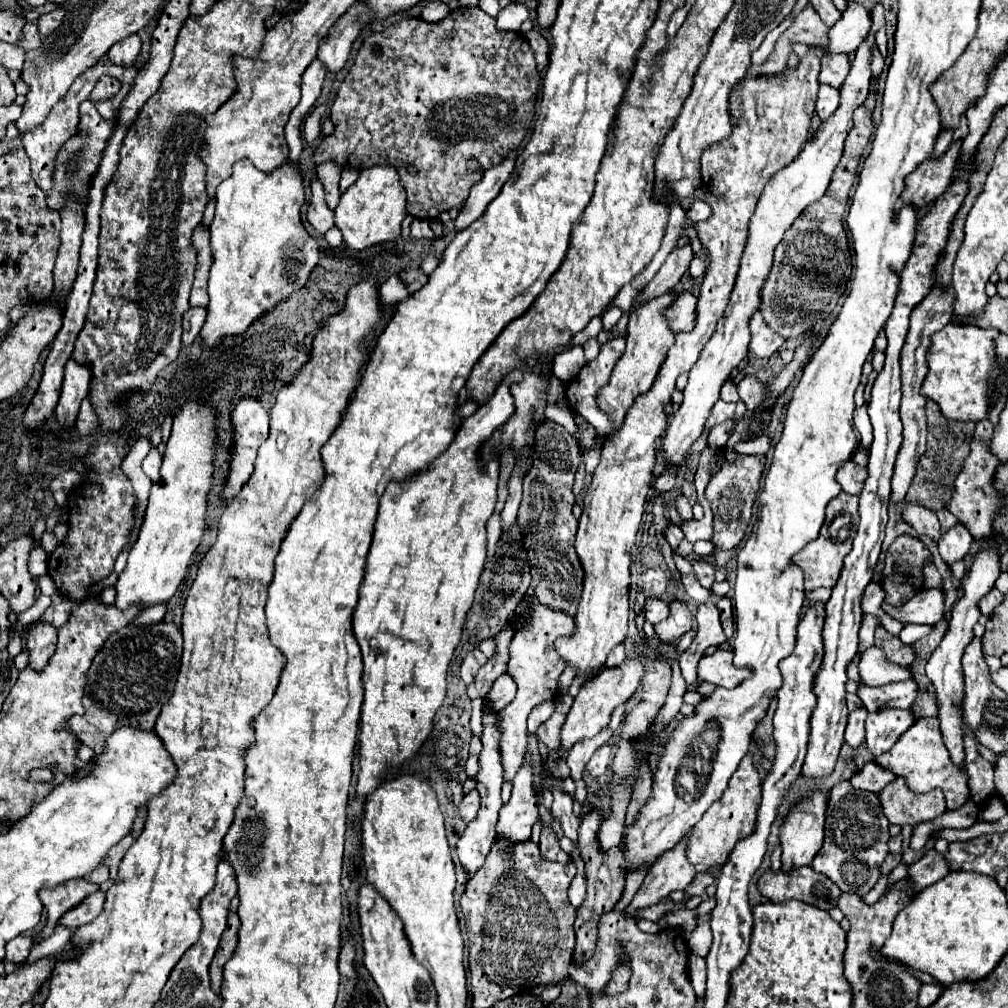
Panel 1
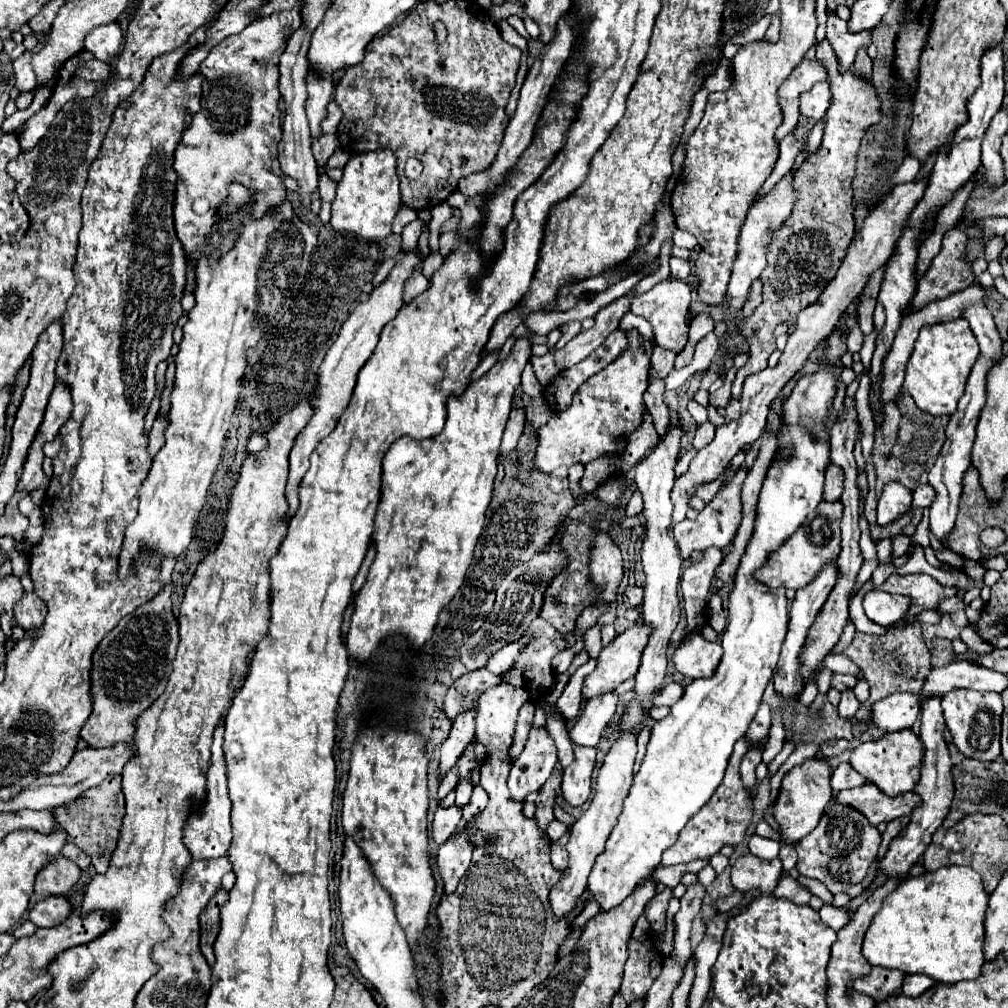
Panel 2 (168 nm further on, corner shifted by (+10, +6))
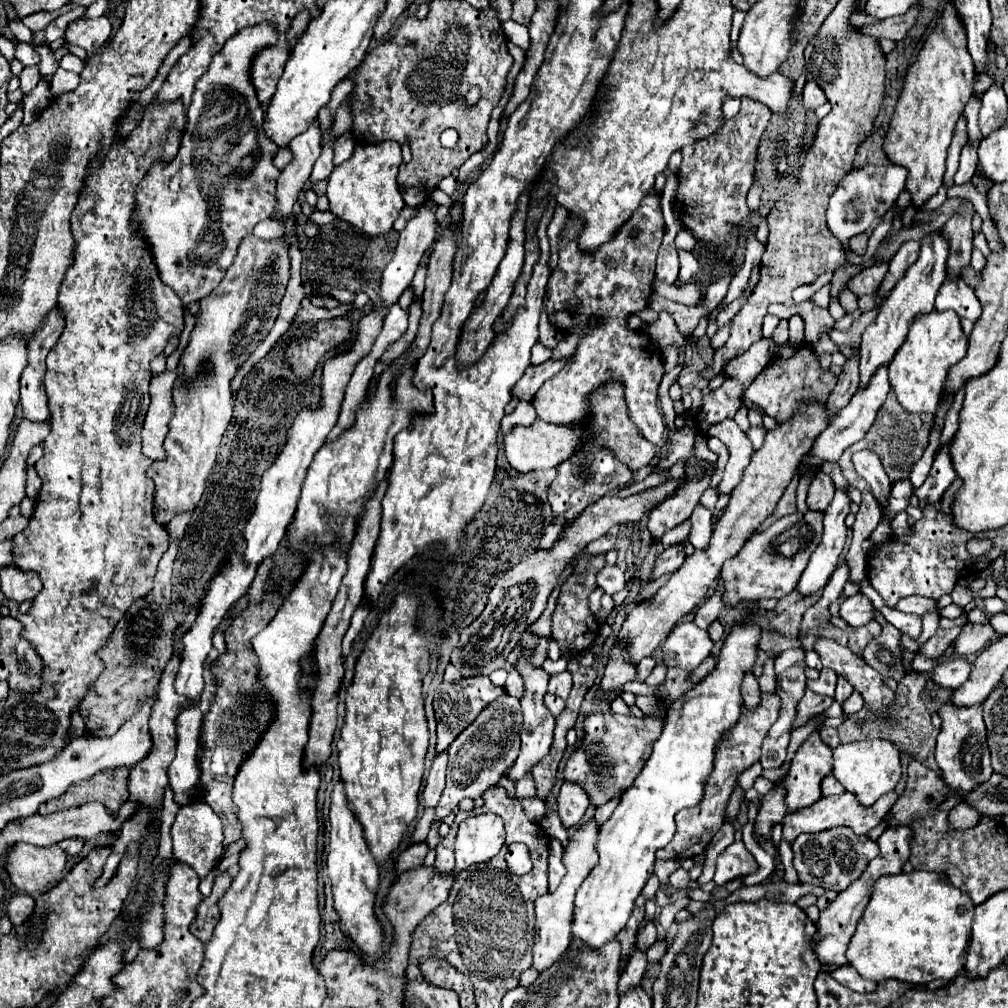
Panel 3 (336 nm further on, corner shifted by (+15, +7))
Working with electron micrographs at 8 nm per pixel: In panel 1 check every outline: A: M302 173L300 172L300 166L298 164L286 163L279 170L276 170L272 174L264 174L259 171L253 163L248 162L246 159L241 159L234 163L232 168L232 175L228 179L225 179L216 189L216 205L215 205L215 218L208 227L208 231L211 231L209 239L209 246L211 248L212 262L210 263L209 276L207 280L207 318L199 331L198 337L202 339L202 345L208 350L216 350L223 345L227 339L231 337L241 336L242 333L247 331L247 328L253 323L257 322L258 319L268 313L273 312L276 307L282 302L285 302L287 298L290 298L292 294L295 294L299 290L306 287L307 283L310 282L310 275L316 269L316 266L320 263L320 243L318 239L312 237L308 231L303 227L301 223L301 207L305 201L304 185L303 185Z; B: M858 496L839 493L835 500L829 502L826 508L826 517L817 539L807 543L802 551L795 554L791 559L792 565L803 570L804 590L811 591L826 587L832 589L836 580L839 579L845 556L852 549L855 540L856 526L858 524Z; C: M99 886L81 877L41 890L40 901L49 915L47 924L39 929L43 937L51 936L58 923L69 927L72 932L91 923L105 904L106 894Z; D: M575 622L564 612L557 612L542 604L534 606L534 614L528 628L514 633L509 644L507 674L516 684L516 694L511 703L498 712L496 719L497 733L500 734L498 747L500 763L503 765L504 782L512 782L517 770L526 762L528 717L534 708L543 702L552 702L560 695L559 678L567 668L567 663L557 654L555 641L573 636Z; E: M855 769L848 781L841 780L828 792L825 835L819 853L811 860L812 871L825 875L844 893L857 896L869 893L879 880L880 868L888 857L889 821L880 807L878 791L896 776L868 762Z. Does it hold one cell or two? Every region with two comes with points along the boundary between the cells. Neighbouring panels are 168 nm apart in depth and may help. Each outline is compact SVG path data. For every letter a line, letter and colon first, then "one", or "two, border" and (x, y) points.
A: one
B: one
C: two, border (100, 890), (91, 892), (76, 905), (72, 906), (58, 922)
D: one
E: two, border (849, 780), (853, 786), (859, 789), (876, 793)

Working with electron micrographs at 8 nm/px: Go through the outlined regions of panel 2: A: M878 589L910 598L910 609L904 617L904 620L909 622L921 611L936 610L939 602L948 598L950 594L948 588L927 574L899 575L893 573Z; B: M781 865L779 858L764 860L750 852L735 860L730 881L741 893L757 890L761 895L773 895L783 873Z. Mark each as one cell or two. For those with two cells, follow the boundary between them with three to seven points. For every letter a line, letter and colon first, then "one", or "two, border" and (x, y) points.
A: one
B: one

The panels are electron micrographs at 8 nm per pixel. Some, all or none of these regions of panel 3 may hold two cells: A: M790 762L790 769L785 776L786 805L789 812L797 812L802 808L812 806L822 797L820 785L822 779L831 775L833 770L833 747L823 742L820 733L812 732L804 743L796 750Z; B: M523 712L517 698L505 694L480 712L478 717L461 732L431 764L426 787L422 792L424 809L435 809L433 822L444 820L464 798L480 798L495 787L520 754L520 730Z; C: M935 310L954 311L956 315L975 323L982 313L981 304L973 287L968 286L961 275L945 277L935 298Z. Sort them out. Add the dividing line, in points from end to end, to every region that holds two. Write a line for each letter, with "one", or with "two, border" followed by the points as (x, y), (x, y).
A: one
B: two, border (447, 751), (444, 787), (435, 809)
C: one

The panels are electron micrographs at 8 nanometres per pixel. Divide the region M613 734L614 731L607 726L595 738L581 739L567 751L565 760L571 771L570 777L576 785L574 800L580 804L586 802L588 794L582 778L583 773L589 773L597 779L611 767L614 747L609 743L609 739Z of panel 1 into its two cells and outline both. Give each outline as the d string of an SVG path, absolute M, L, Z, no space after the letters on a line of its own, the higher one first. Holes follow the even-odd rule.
M607 726L601 730L595 738L581 739L567 751L568 755L565 760L567 767L571 771L570 777L576 785L574 800L580 804L584 804L586 802L586 796L588 794L586 783L582 778L583 773L586 772L585 767L591 759L591 756L609 743L609 739L611 739L613 734L614 731Z
M608 743L605 747L602 747L596 751L591 756L591 759L588 761L587 766L585 767L586 773L589 773L591 777L597 779L607 772L608 767L611 767L613 749L613 745Z

